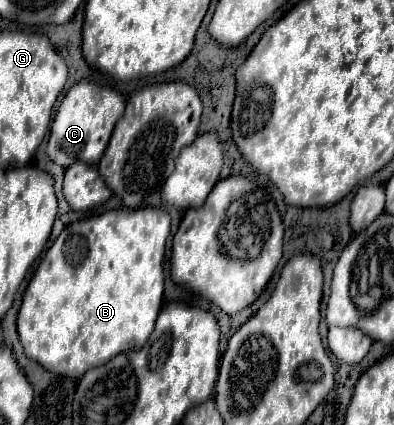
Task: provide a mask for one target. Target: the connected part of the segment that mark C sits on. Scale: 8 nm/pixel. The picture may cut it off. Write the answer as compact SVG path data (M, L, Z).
M80 81L62 99L48 139L48 157L62 165L64 169L76 161L84 161L90 165L98 165L100 157L104 155L110 135L120 121L124 111L124 99L116 89L94 85L88 81Z

